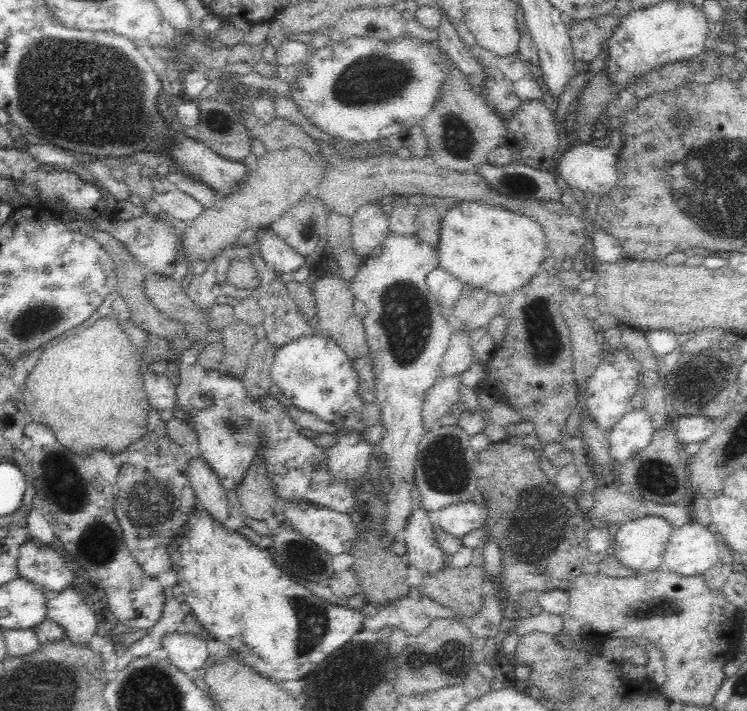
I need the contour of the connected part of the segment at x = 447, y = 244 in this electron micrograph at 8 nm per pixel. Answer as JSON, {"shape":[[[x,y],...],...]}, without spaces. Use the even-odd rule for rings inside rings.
{"shape":[[[485,199],[456,201],[454,206],[446,209],[440,221],[436,251],[439,266],[450,274],[454,274],[462,284],[488,288],[490,292],[496,292],[496,294],[514,292],[518,286],[527,283],[548,254],[539,224],[527,216],[498,207]]]}

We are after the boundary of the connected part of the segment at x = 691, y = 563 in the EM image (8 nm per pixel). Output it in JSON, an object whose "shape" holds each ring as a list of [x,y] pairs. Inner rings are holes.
{"shape":[[[693,520],[673,529],[664,551],[662,567],[685,577],[703,575],[718,564],[721,542],[707,525]]]}

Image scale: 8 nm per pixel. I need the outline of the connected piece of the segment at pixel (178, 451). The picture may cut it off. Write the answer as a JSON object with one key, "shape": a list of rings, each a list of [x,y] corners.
{"shape":[[[152,407],[147,414],[145,433],[138,441],[127,446],[126,460],[120,466],[118,496],[113,498],[113,508],[123,528],[128,552],[146,576],[155,578],[170,570],[167,546],[175,530],[184,524],[198,502],[185,475],[185,466],[190,457],[184,448],[169,439],[159,412]]]}

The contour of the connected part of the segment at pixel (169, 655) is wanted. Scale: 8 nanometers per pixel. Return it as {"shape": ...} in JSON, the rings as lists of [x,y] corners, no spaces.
{"shape":[[[166,634],[161,648],[166,650],[166,659],[182,672],[196,672],[208,656],[204,639],[192,634]]]}

